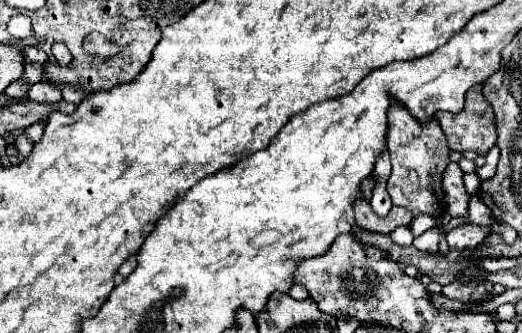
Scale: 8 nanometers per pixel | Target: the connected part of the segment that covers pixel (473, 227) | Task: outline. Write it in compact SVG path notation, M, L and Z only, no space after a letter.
M462 224L446 234L448 246L456 250L466 250L466 248L476 248L484 242L484 238L492 232L490 226L478 226L478 224Z

